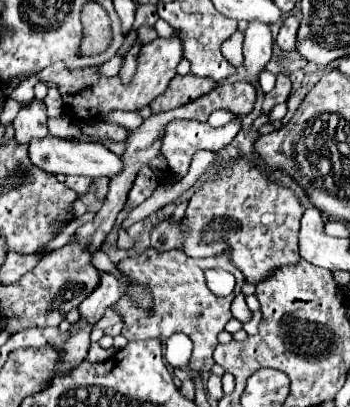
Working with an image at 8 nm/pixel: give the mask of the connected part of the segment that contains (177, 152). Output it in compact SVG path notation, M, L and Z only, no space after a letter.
M186 119L170 121L164 129L162 149L160 149L160 153L168 161L170 177L172 175L184 177L188 173L192 155L198 149L216 149L216 151L224 149L234 139L238 129L240 129L238 119L220 129L212 129L206 123L186 121Z

